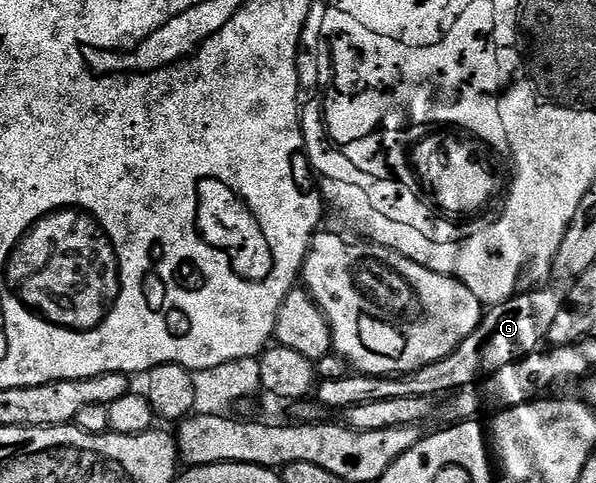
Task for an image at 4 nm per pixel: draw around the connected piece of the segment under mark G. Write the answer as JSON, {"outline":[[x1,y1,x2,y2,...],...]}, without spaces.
{"outline":[[539,286,527,290,527,293,516,294,500,304,490,305,484,311,483,321,477,330,473,330,473,334,469,334,469,338,465,338,465,342,461,342,453,354,429,366,421,366,421,370,393,376,349,374,345,378,319,380,313,392,314,399,319,399,327,408,346,410,365,406,369,402,389,402,389,398,438,398,439,395,454,394,461,388,478,385,501,370,501,366,509,366,522,356,530,356,542,345,539,343,547,340,549,326,553,326,553,321,565,303,565,292,564,289,543,287,547,286]]}

